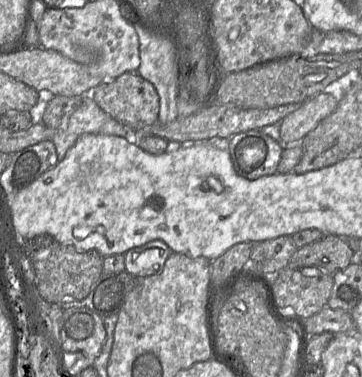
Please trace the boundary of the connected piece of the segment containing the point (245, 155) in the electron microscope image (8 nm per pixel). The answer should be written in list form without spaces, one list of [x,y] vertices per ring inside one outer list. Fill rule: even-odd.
[[[250,130],[229,138],[228,151],[235,172],[248,180],[277,173],[283,145],[263,134]]]

